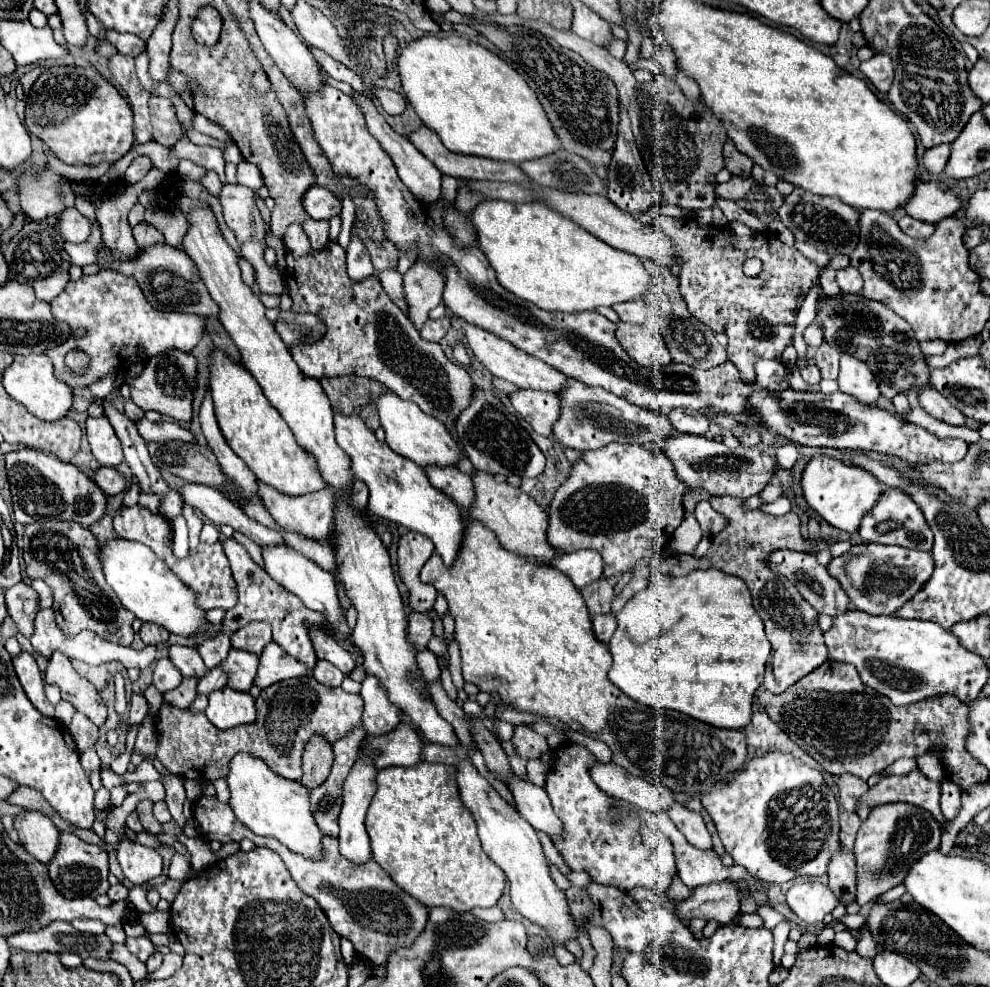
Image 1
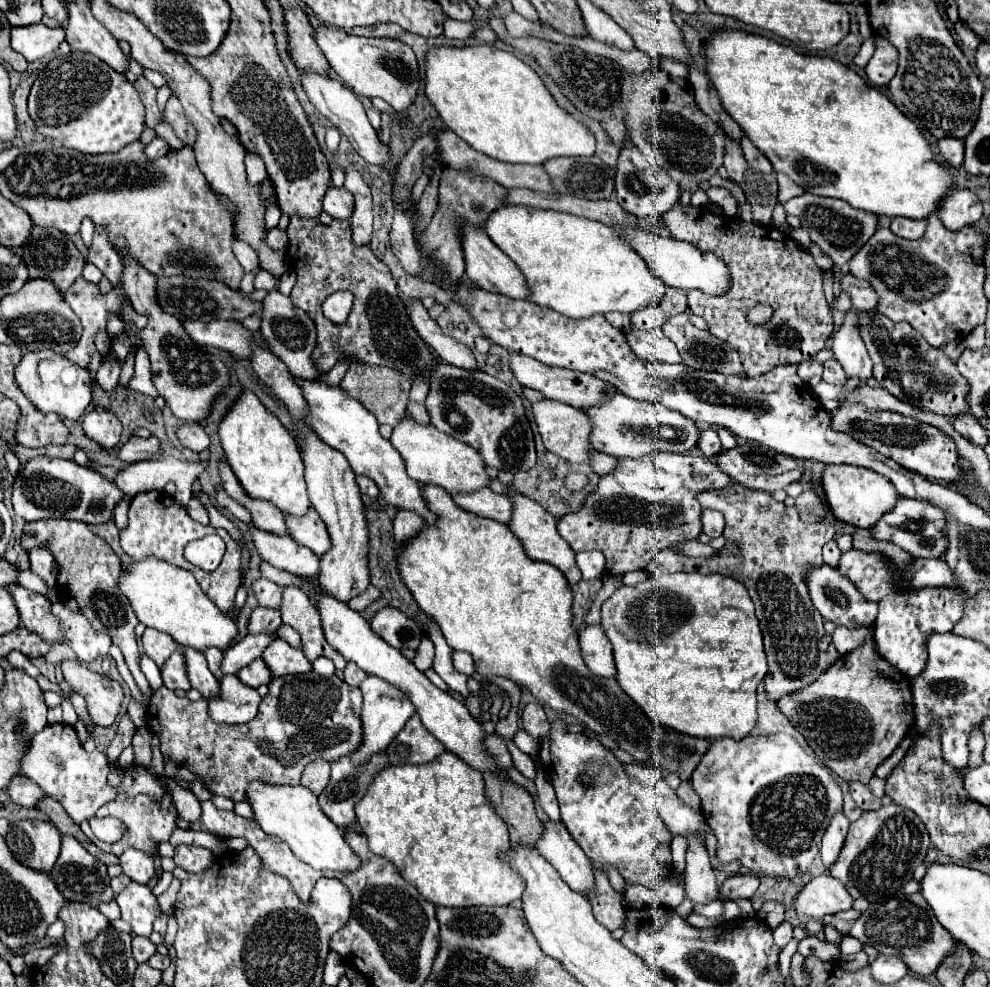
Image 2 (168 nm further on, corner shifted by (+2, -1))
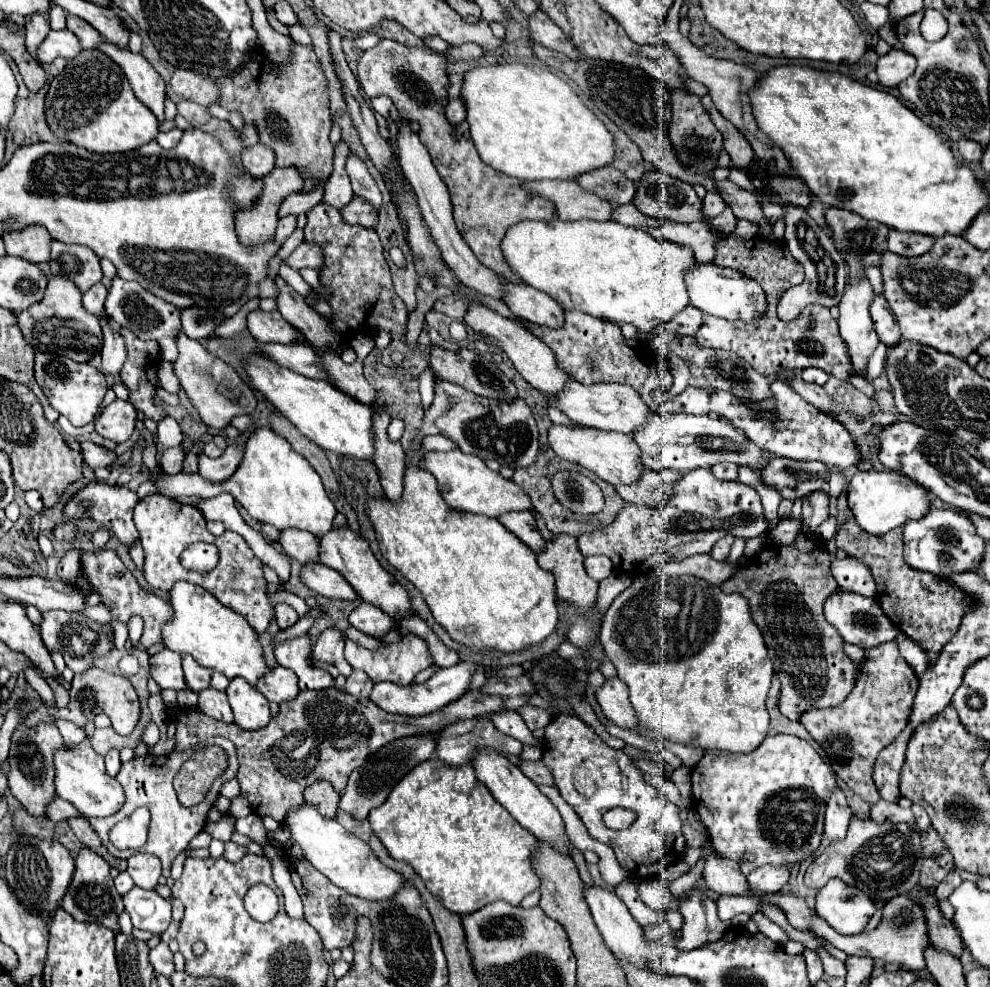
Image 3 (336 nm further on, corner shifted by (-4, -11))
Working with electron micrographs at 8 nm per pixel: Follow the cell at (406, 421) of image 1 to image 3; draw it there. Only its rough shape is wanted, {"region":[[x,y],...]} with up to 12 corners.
{"region":[[459,449],[425,451],[451,509],[499,517],[533,507],[513,481]]}

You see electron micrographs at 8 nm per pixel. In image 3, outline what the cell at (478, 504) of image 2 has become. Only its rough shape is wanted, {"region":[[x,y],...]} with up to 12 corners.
{"region":[[529,511],[499,515],[501,525],[535,553],[545,539]]}

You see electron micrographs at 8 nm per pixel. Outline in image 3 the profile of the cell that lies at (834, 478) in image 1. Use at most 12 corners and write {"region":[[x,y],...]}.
{"region":[[855,471],[855,521],[885,535],[929,511],[923,487],[897,471]]}

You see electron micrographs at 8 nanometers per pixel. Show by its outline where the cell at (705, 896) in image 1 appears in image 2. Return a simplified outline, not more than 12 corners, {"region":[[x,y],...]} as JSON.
{"region":[[741,873],[725,879],[721,897],[739,901],[751,899],[759,877]]}

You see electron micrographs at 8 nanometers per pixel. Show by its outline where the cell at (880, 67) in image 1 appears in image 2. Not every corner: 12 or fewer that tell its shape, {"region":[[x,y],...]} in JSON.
{"region":[[875,37],[865,67],[869,83],[887,85],[897,73],[897,49]]}

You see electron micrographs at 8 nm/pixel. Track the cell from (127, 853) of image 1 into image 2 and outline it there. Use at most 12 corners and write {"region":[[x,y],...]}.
{"region":[[139,849],[119,859],[123,873],[135,883],[149,883],[153,859]]}

